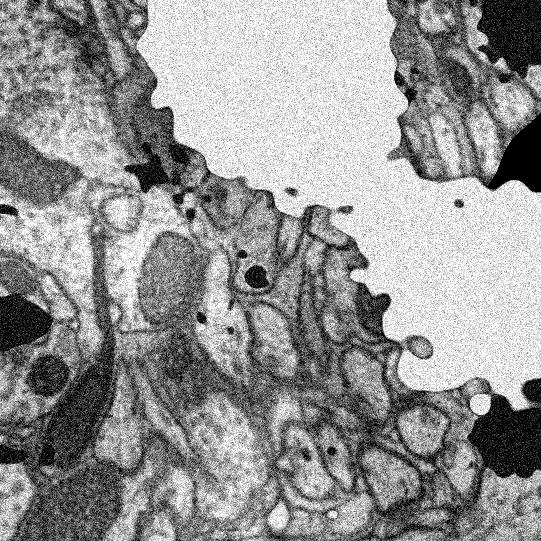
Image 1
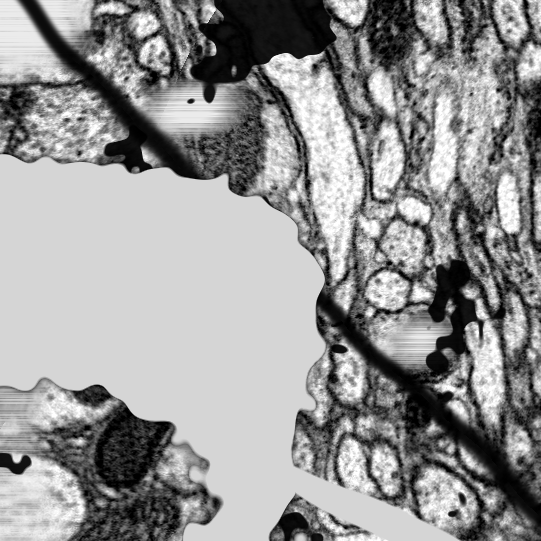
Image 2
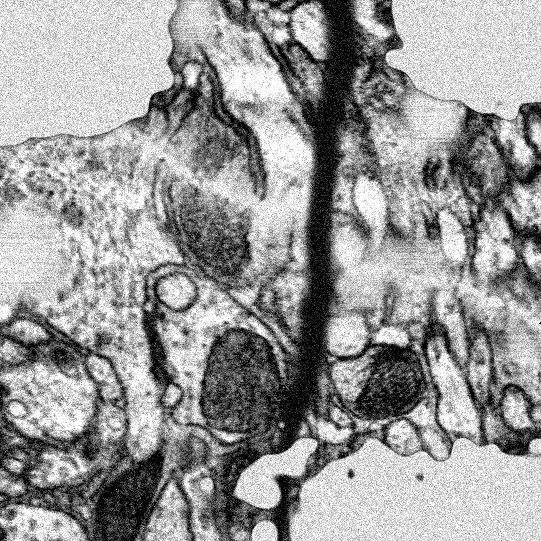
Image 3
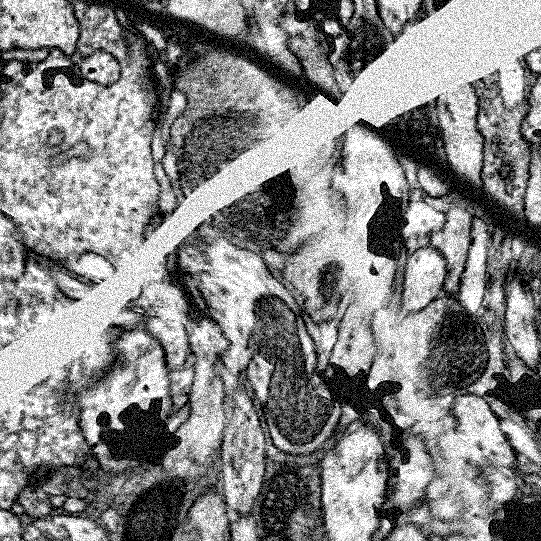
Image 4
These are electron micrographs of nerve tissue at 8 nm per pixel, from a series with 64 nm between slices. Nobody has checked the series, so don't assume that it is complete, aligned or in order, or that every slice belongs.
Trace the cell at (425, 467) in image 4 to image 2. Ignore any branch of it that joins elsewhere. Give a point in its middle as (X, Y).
(349, 384)

